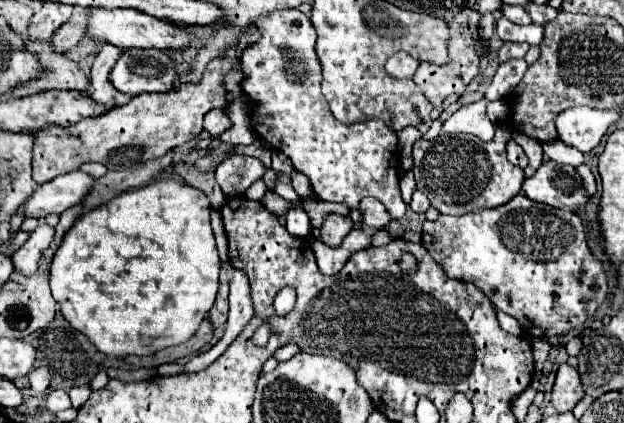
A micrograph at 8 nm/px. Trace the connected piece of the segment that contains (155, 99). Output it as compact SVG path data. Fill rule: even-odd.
M240 32L232 46L228 46L224 50L222 56L216 56L214 60L208 62L202 78L198 82L188 82L188 84L180 84L178 88L172 88L168 92L154 92L154 94L138 94L134 96L126 106L118 108L118 110L110 110L102 116L92 116L92 118L84 118L80 120L78 124L72 124L68 128L64 126L44 126L42 130L36 130L34 132L34 152L32 152L32 172L34 172L34 180L38 184L44 184L60 174L66 174L66 172L72 172L72 170L78 170L80 164L84 162L102 162L106 164L110 170L124 170L124 168L134 168L136 164L142 164L146 160L152 160L152 158L160 158L164 156L166 152L198 138L198 134L202 132L202 120L204 120L204 114L212 108L226 108L228 106L228 90L226 90L226 74L228 70L236 70L236 68L242 68L240 64L240 54L242 50L238 48L240 44L240 38L242 38L244 32Z

